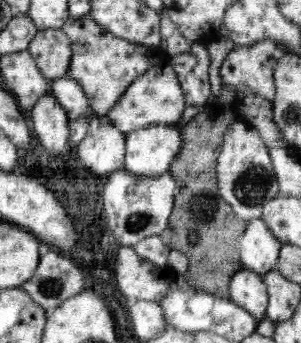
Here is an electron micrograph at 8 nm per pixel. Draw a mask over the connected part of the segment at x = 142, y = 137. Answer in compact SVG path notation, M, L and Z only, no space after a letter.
M153 125L129 131L124 138L124 170L147 177L165 174L181 145L178 125Z

